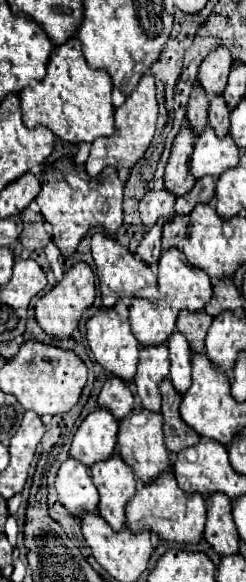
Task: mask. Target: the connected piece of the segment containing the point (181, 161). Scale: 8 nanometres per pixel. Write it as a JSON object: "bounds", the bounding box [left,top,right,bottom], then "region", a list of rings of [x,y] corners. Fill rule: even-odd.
{"bounds":[163,122,195,196],"region":[[[185,122],[183,128],[179,130],[179,136],[175,136],[175,140],[173,140],[165,176],[163,176],[165,188],[169,188],[175,196],[189,192],[189,188],[193,188],[193,184],[195,184],[195,178],[191,176],[191,168],[189,168],[193,144],[195,144],[195,136],[191,136],[187,122]]]}

